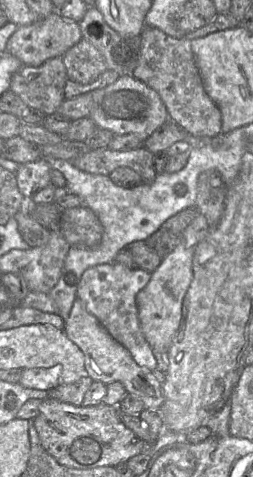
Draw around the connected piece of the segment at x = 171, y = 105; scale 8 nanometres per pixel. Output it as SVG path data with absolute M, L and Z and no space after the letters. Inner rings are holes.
M146 26L140 34L138 64L132 76L155 90L165 104L169 119L184 128L190 136L213 138L222 133L222 114L209 97L196 65L191 41L167 35L158 28Z

